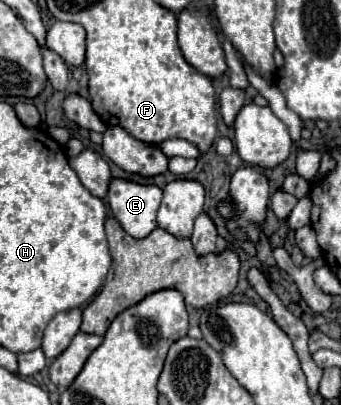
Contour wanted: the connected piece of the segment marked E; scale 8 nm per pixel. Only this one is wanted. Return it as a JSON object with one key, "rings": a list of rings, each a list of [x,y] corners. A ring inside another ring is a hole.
{"rings":[[[113,179],[107,201],[113,217],[135,239],[147,237],[157,227],[157,209],[161,205],[161,189],[155,185],[137,185],[125,179]]]}

